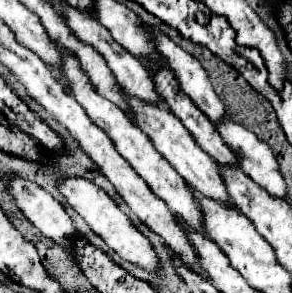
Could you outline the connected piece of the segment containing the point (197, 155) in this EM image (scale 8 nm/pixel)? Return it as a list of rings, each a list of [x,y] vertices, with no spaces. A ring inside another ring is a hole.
[[[130,99],[130,103],[134,103],[134,119],[138,119],[138,127],[150,137],[150,141],[154,143],[156,151],[168,159],[168,163],[186,179],[186,183],[200,195],[208,197],[208,199],[214,199],[218,203],[224,203],[228,207],[234,207],[228,191],[226,191],[226,185],[224,185],[224,179],[216,167],[216,161],[204,153],[194,137],[190,135],[190,131],[180,123],[180,119],[176,119],[168,109],[164,107],[158,107],[158,105],[150,105],[150,103],[140,103],[138,99]]]

